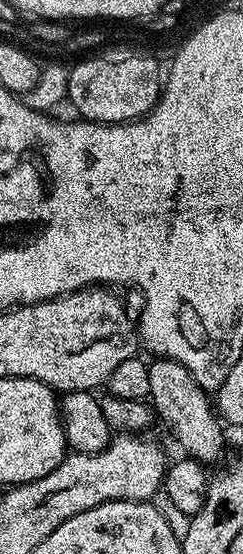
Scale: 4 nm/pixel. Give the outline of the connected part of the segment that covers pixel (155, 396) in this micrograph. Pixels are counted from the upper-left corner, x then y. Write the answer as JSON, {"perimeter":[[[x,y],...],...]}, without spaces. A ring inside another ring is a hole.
{"perimeter":[[[154,358],[149,361],[148,386],[150,387],[149,403],[152,405],[157,419],[166,423],[174,440],[183,448],[187,457],[193,458],[203,465],[210,466],[213,460],[222,456],[222,447],[226,440],[222,437],[224,424],[212,407],[211,397],[194,380],[192,373],[180,362]]]}

